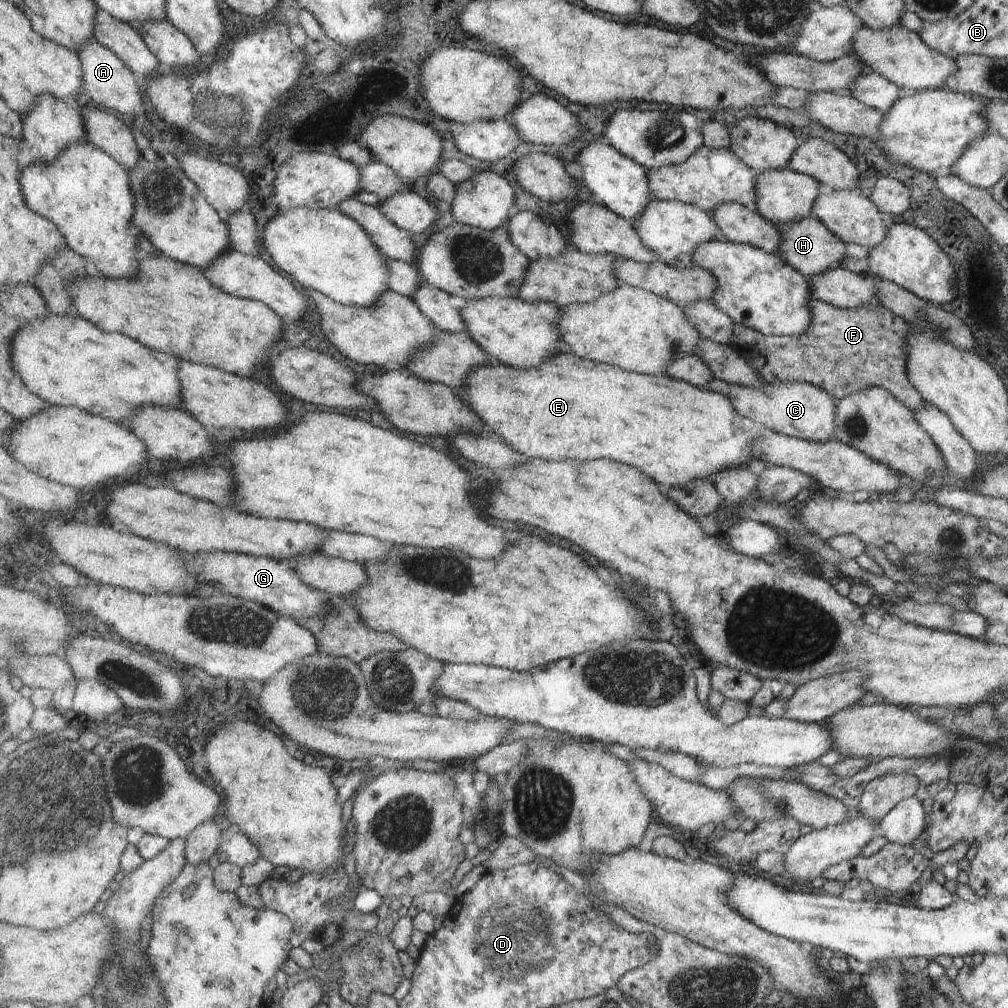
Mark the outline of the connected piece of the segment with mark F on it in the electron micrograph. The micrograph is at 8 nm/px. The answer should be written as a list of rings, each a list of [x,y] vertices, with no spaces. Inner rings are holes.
[[[809,299],[806,302],[806,309],[809,320],[798,335],[764,335],[751,327],[735,323],[727,345],[739,353],[752,367],[756,377],[765,383],[801,381],[819,390],[824,390],[835,401],[856,390],[879,387],[885,389],[894,399],[902,402],[903,406],[910,411],[916,411],[922,407],[925,402],[911,386],[904,373],[904,338],[908,327],[907,322],[879,304],[840,309],[821,302],[819,299]]]

